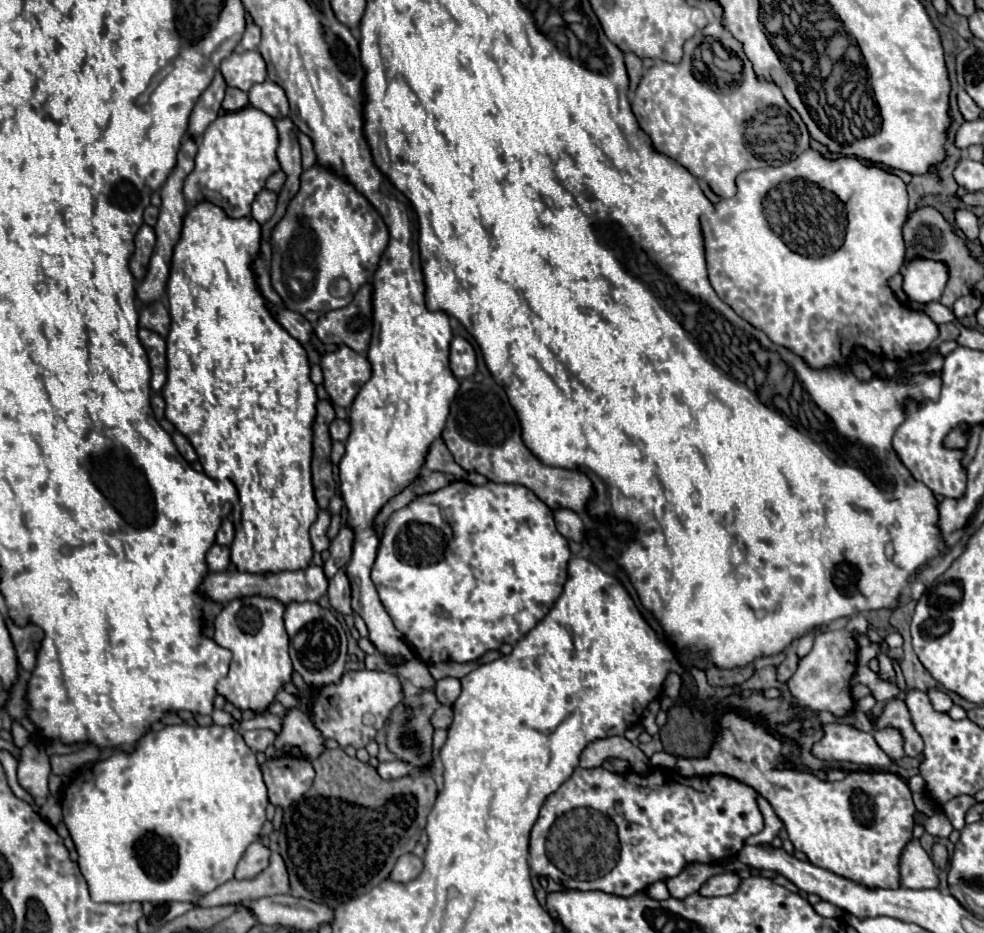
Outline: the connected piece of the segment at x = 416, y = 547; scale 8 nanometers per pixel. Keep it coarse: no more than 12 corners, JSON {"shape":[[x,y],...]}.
{"shape":[[520,484],[396,510],[372,582],[426,664],[516,644],[568,540]]}

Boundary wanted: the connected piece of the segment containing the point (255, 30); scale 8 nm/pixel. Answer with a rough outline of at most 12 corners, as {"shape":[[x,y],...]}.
{"shape":[[252,20],[236,52],[256,50],[260,44],[260,28]]}

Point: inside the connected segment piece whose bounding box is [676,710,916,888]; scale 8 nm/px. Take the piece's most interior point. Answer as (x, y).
(857, 828)

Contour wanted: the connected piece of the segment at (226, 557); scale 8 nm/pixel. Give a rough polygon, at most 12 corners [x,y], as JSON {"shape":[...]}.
{"shape":[[214,544],[206,562],[212,572],[230,564],[228,546]]}

